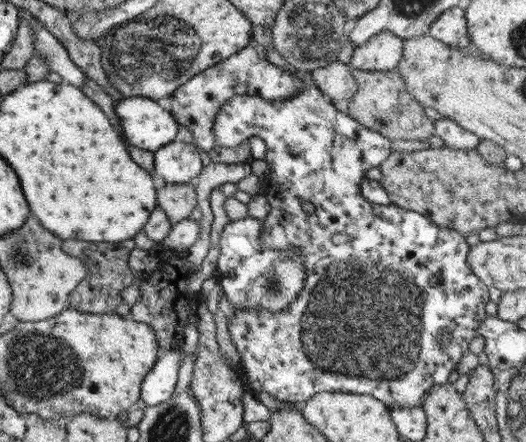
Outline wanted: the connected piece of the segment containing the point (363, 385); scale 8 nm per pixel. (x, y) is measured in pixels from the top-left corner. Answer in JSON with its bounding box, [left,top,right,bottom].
[213,70,489,412]

